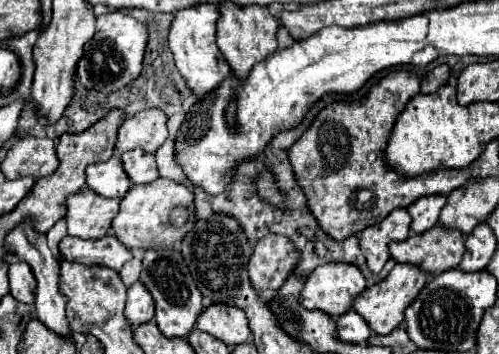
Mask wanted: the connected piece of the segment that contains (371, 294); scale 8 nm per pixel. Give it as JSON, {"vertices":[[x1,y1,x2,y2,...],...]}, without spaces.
{"vertices":[[396,263,386,279,382,279,380,283,366,289,362,295,358,295,354,299,354,311,366,319,366,323,370,325,370,329,374,333,388,335,392,329,396,329,402,323,404,309,416,299,416,295,422,291,422,287,428,283,428,279,430,279,430,273,418,269,416,265]]}

